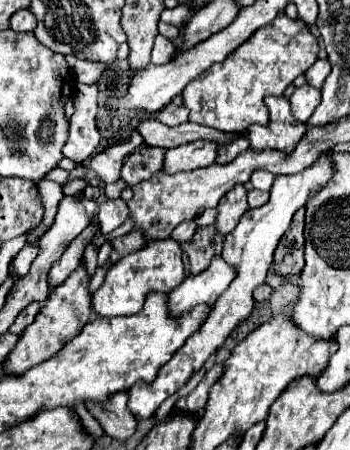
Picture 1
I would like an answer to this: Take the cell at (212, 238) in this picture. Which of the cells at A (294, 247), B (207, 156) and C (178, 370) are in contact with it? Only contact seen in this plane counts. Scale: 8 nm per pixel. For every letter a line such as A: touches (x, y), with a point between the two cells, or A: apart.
A: apart
B: apart
C: touches (222, 246)

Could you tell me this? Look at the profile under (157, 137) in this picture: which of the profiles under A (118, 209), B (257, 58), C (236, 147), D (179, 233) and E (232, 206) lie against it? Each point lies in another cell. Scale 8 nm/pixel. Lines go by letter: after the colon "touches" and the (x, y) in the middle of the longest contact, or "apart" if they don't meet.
A: apart
B: touches (213, 127)
C: touches (230, 141)
D: apart
E: apart

